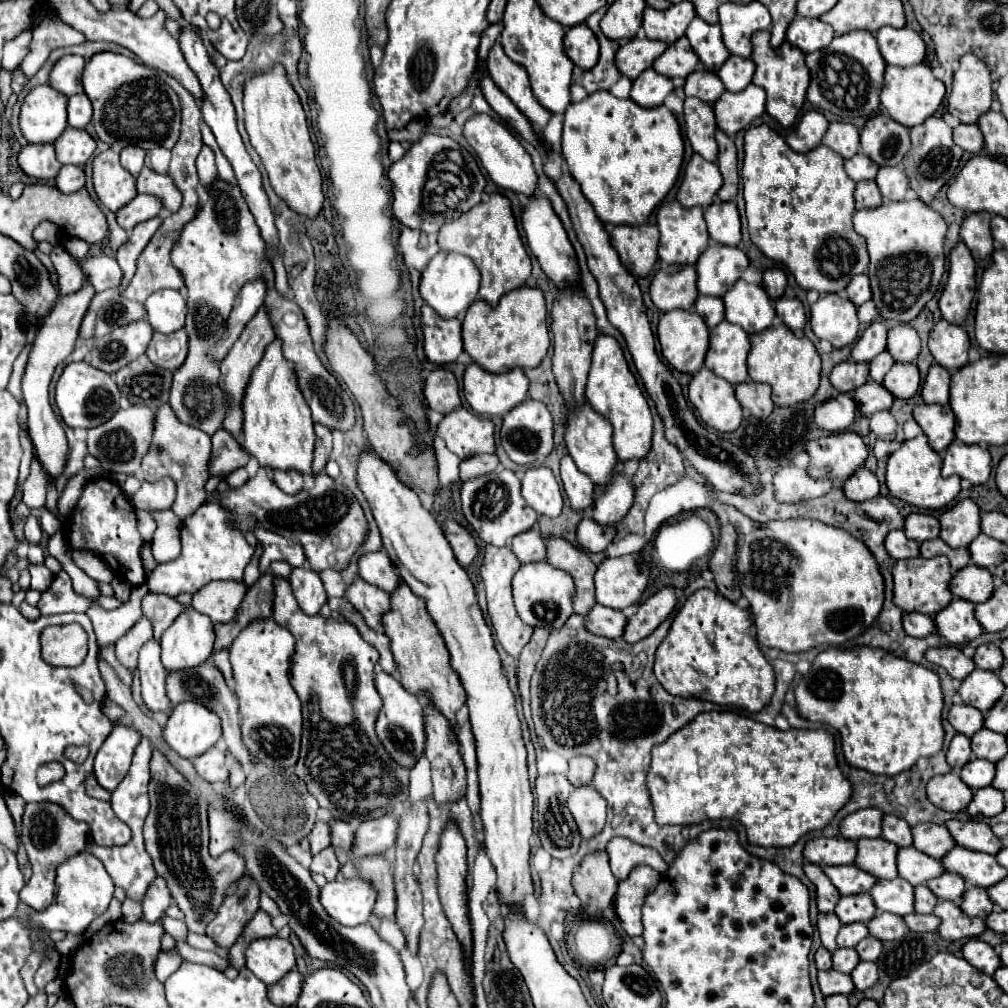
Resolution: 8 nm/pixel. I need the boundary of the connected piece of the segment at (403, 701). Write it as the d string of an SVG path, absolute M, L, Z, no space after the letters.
M378 673L376 675L376 689L384 701L378 719L376 719L376 735L380 739L380 743L384 745L386 753L400 765L406 769L412 769L414 763L424 755L424 745L426 745L426 721L424 721L424 707L420 703L420 699L412 697L412 693L408 693L398 679L394 679L388 673Z

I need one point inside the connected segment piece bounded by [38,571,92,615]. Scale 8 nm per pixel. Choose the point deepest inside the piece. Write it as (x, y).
(60, 598)

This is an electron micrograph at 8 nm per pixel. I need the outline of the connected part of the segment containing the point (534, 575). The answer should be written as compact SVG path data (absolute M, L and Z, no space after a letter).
M548 561L522 565L514 575L512 593L514 593L514 605L518 611L518 617L526 625L560 629L572 615L572 597L574 597L572 577L568 573L554 569Z

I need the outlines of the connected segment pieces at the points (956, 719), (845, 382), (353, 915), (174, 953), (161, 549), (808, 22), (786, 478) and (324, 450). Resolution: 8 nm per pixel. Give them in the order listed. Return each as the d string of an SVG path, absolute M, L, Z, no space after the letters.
M958 703L950 709L948 721L952 723L952 727L958 733L962 733L966 737L972 737L976 731L980 731L984 727L984 715L976 707L970 707L964 703Z
M844 361L844 363L838 363L832 373L830 373L830 381L832 385L838 389L838 391L844 391L844 393L854 393L860 385L864 385L868 381L868 375L870 375L870 369L868 369L868 363L858 363L858 361Z
M336 879L320 889L320 903L340 925L366 923L376 901L376 891L362 879Z
M176 947L168 953L161 951L155 963L155 974L157 979L161 983L164 983L164 981L181 966L182 962L182 957L180 957Z
M150 511L156 521L156 533L152 537L152 553L158 563L174 561L180 555L180 519L170 511Z
M796 15L788 27L786 39L798 49L802 49L804 53L812 53L830 45L834 35L836 33L828 23L820 19L806 19L806 17Z
M782 467L774 477L776 497L786 503L808 501L820 495L826 495L832 489L830 479L814 479L806 469L800 467Z
M314 425L316 429L316 451L314 451L314 463L312 463L312 473L318 475L326 463L328 463L328 457L330 457L330 451L332 451L332 431L326 429L324 425Z

